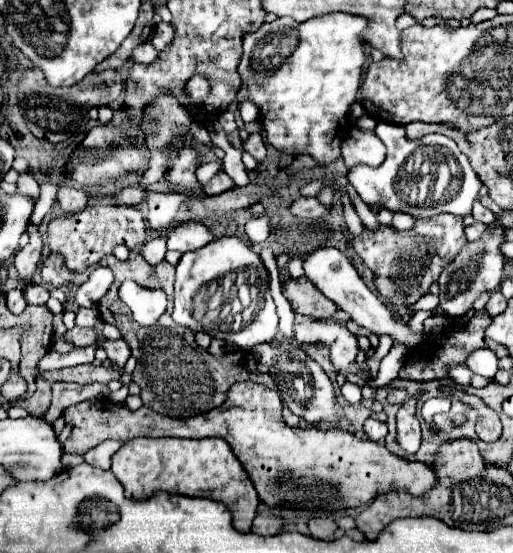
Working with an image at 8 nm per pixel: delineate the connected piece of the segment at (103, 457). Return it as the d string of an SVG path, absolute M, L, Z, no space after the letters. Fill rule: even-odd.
M103 441L101 445L97 445L91 451L87 451L83 457L93 467L109 469L111 467L111 457L113 457L115 451L121 449L121 445L123 445L123 441Z

